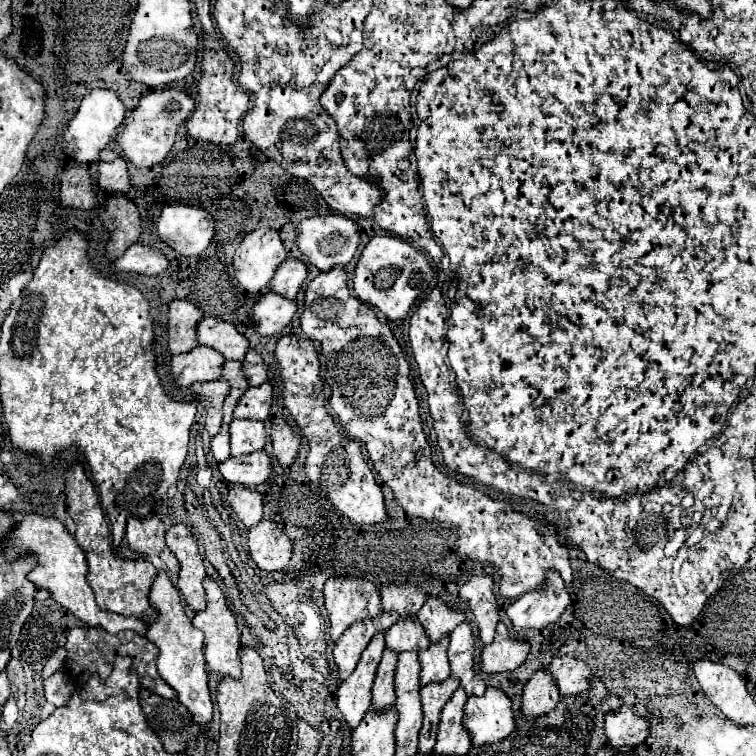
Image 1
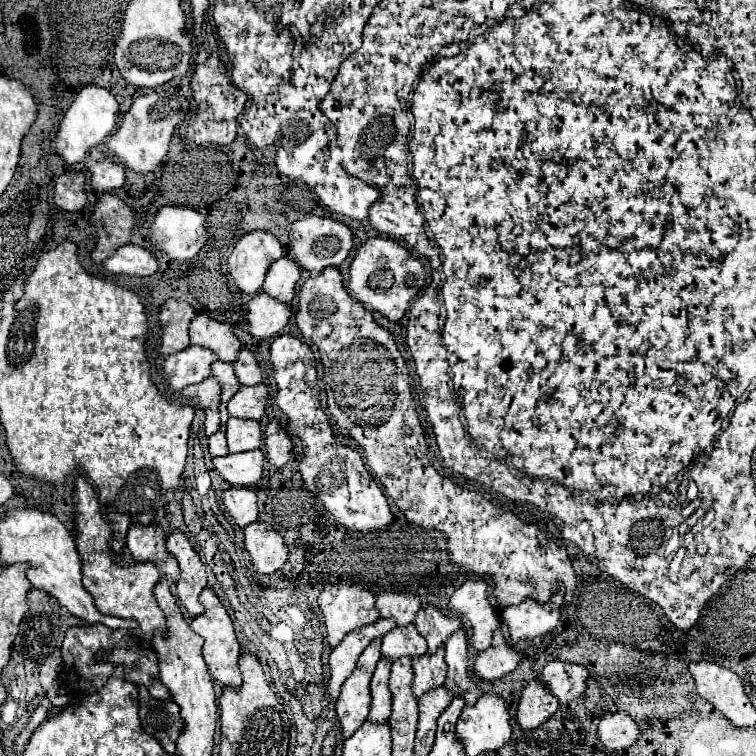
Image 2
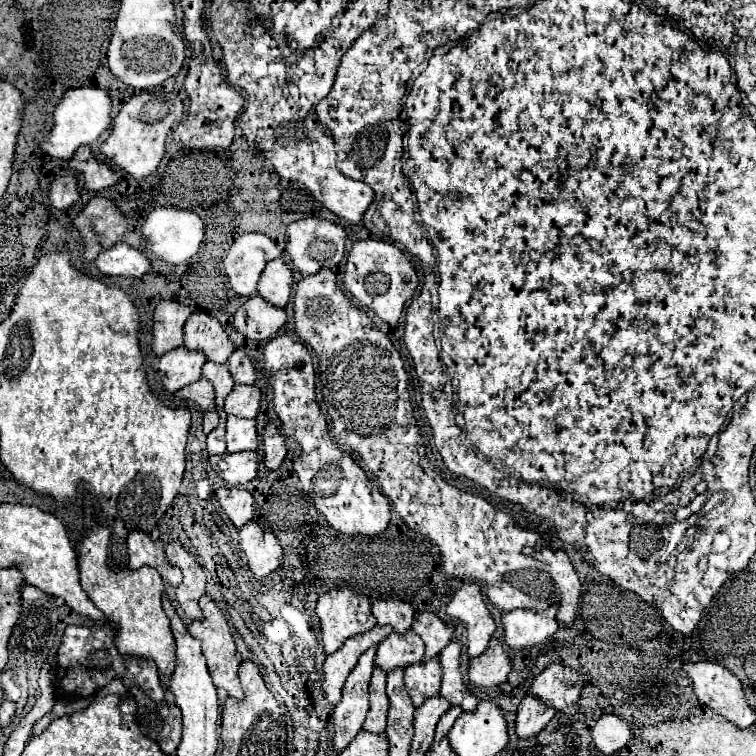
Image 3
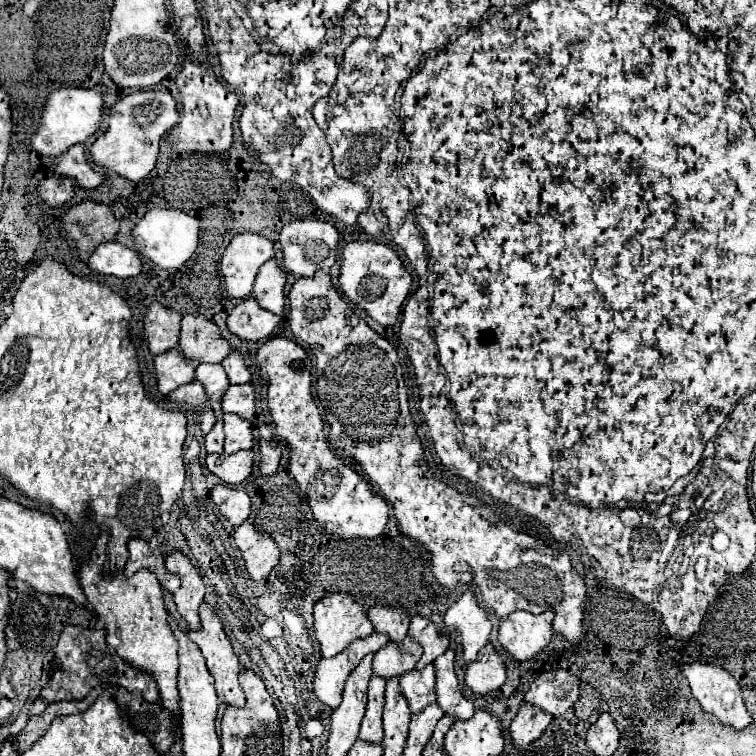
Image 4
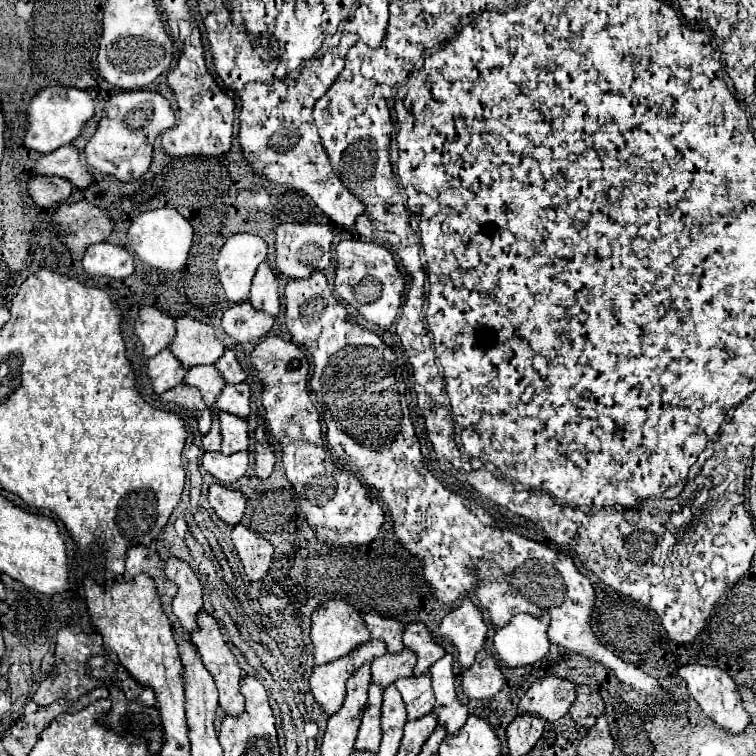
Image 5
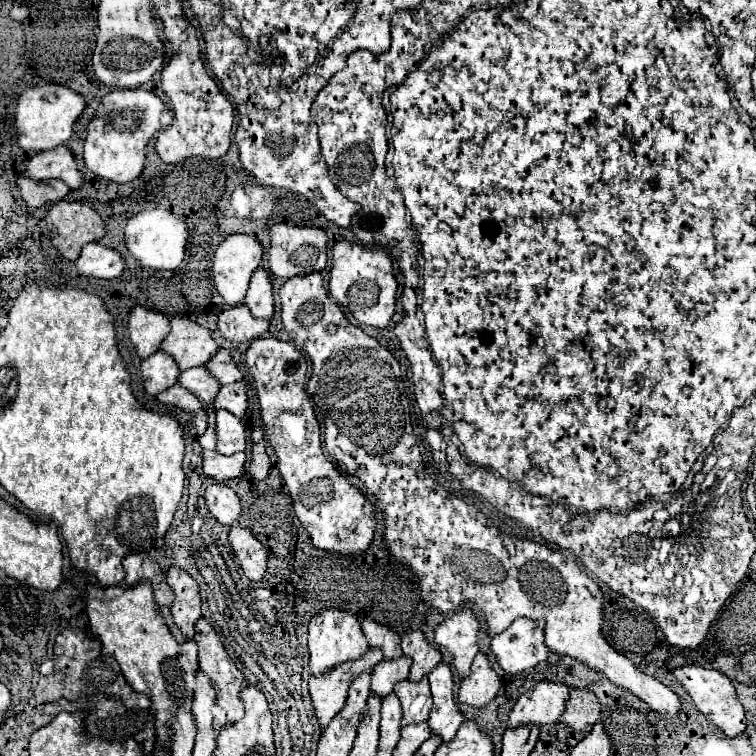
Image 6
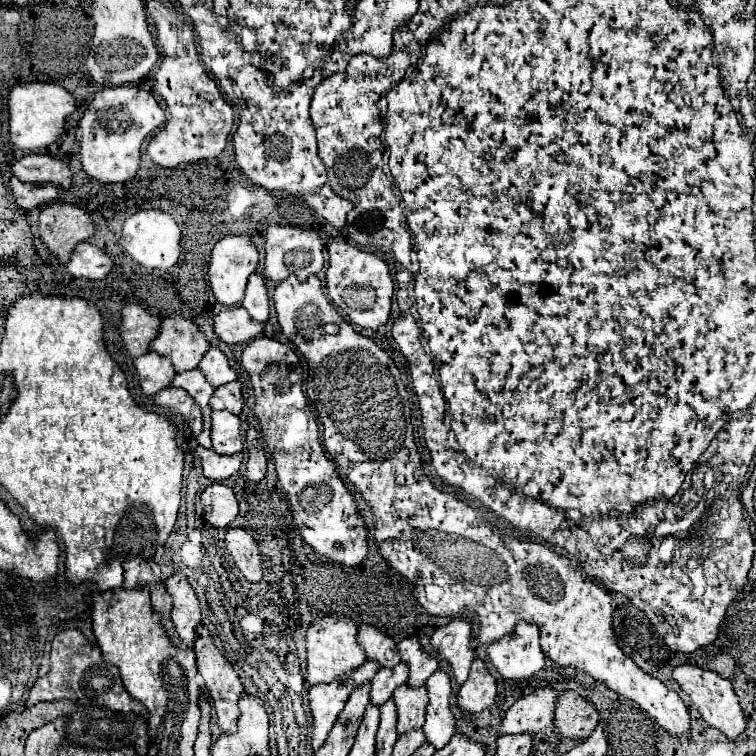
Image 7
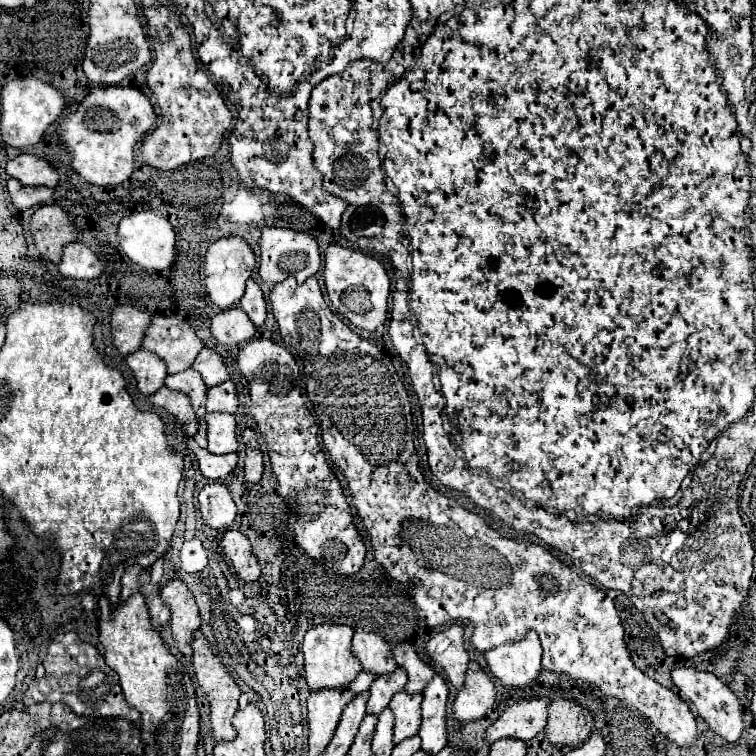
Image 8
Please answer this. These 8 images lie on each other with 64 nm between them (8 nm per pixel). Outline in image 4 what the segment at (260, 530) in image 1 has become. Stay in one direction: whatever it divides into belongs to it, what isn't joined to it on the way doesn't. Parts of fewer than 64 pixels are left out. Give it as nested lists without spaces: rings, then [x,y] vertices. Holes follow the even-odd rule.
[[[244,522],[236,528],[235,542],[248,564],[248,573],[253,580],[262,580],[280,560],[280,550],[272,536],[258,532],[252,524]]]

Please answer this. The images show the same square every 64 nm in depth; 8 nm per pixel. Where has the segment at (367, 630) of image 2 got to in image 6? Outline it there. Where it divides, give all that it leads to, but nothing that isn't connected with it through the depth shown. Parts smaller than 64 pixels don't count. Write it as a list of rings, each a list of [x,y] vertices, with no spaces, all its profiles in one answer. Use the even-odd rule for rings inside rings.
[[[370,646],[360,660],[352,660],[352,664],[340,664],[340,668],[332,668],[332,672],[324,672],[324,676],[312,676],[308,680],[320,730],[324,730],[328,720],[332,720],[342,710],[352,678],[360,676],[362,672],[372,672],[382,658],[384,654],[380,648]]]

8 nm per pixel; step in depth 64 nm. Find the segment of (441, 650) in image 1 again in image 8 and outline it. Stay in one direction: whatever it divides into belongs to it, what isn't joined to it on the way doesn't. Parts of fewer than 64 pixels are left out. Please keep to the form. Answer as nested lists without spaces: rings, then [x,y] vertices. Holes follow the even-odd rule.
[[[400,690],[398,694],[394,694],[392,702],[390,702],[390,708],[396,716],[396,722],[394,722],[394,744],[418,734],[418,728],[420,728],[420,720],[422,720],[422,694],[420,696],[412,696],[404,690]]]

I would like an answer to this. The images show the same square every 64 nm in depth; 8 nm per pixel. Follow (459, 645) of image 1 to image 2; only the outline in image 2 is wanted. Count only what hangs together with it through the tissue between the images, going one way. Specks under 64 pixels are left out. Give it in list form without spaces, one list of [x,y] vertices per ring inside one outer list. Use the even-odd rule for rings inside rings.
[[[464,628],[452,632],[452,636],[446,640],[446,664],[448,664],[448,678],[444,686],[452,690],[452,694],[480,696],[478,684],[472,680],[468,672],[468,640]],[[462,680],[468,680],[468,684],[462,684]]]

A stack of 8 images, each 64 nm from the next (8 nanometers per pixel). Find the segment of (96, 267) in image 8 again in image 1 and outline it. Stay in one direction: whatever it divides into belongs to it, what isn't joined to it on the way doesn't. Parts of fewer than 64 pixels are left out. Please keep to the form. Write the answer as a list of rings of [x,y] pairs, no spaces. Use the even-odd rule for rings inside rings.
[[[134,244],[122,258],[116,260],[116,268],[122,272],[138,272],[152,276],[162,274],[166,268],[170,268],[170,260],[154,246]]]

